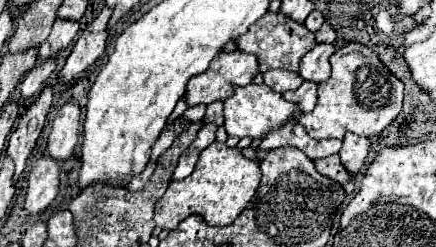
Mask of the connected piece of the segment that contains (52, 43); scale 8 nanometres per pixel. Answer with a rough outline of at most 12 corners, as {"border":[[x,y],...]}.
{"border":[[56,19],[38,47],[40,59],[52,59],[72,45],[78,21]]}

